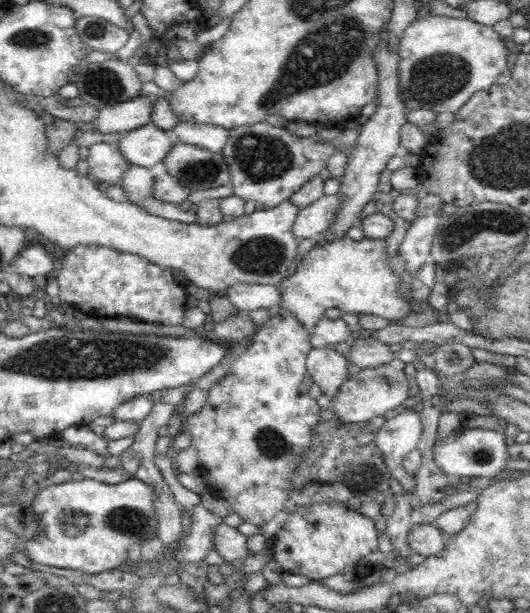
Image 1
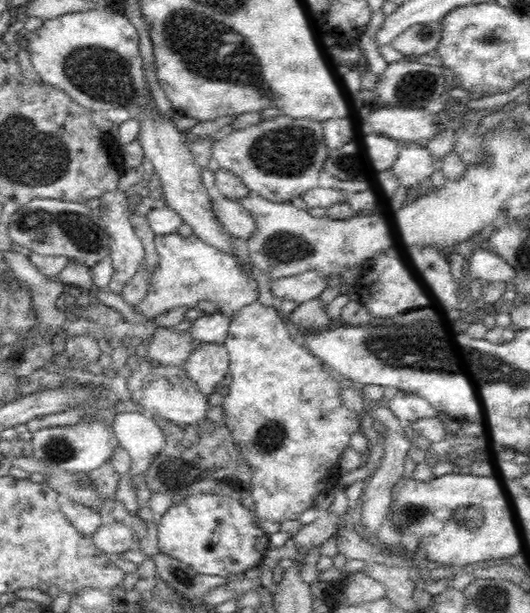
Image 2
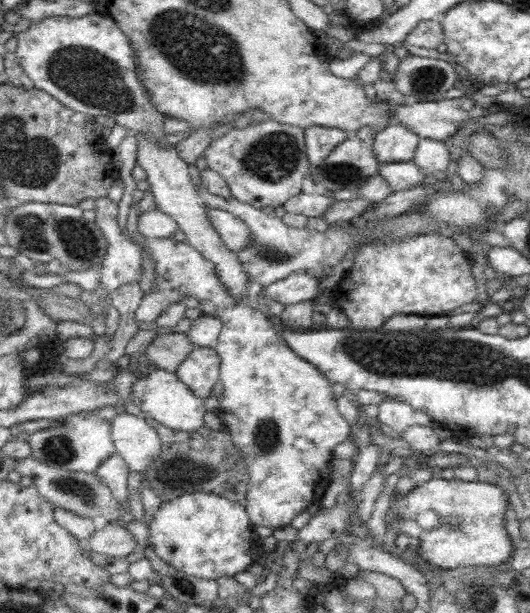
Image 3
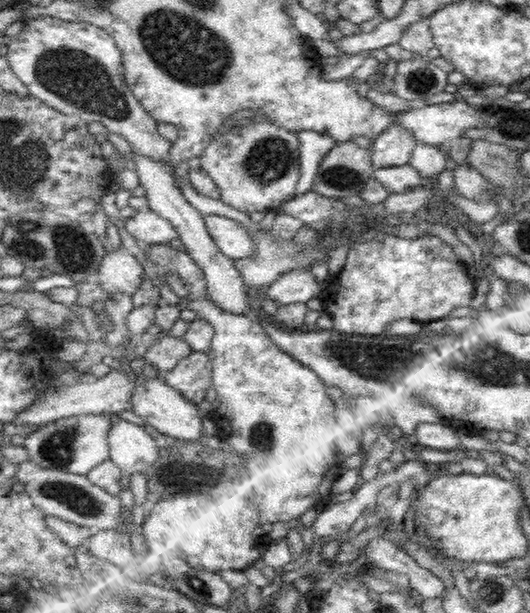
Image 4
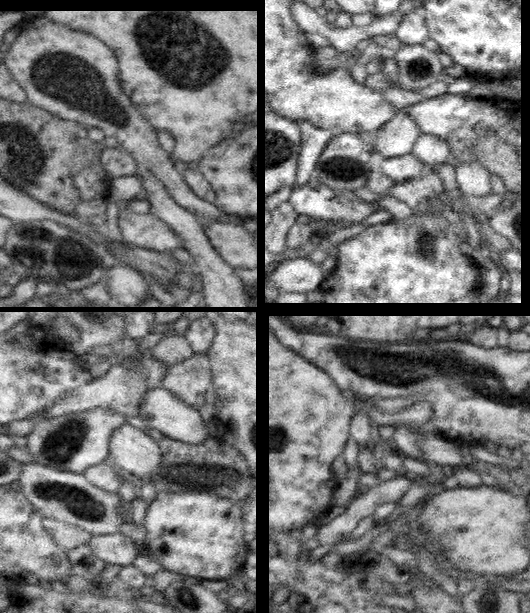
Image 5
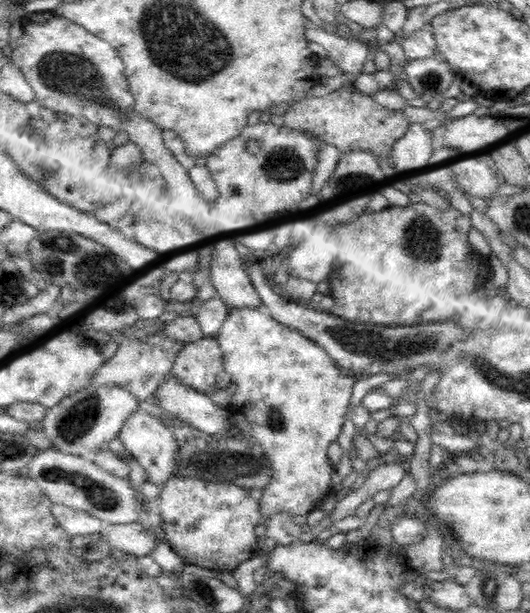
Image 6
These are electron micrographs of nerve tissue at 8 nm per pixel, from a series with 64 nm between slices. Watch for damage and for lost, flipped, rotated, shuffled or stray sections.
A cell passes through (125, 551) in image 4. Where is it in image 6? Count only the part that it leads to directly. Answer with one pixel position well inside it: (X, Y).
(131, 538)

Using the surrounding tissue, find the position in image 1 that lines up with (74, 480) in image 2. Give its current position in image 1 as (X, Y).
(462, 483)

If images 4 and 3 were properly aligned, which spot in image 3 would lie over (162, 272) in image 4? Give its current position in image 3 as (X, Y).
(170, 267)

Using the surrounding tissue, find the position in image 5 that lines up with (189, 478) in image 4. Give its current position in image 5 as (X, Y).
(187, 478)

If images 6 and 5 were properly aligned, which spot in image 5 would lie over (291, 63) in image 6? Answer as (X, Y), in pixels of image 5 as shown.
(282, 51)

